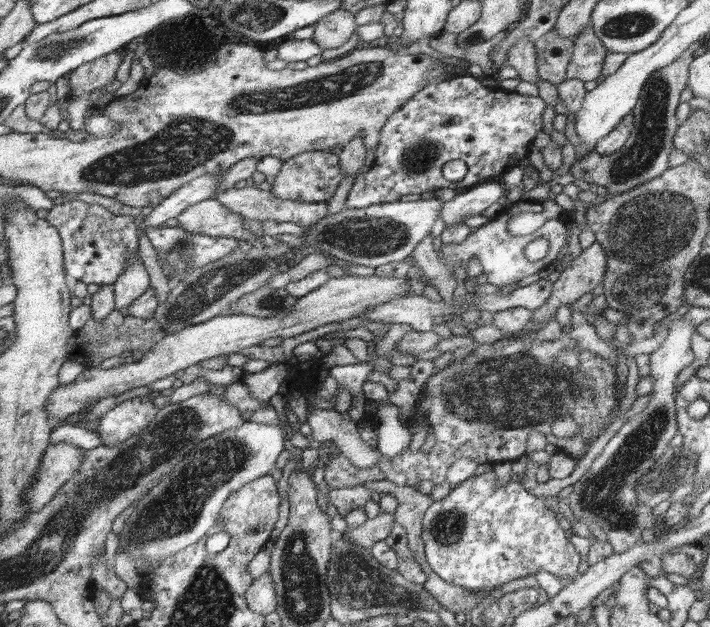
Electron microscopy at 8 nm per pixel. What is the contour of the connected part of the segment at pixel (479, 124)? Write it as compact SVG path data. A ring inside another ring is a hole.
M452 75L440 84L426 86L420 94L400 111L388 119L384 130L381 130L379 146L374 151L374 160L370 170L356 175L354 186L349 192L346 207L361 209L367 206L400 201L404 195L418 194L452 189L455 192L480 185L494 179L494 176L504 174L508 168L519 166L528 156L534 137L542 130L542 114L546 110L546 102L538 96L522 96L516 91L504 91L500 88L484 86L481 78L471 75ZM450 160L464 160L468 167L468 174L460 182L450 182L442 175L442 169Z

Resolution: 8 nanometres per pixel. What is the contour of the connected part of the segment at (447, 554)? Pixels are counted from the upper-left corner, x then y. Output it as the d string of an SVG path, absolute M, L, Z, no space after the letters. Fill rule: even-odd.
M494 470L468 478L455 486L445 498L433 501L422 525L425 560L431 570L440 579L474 593L496 589L512 580L535 576L540 571L549 572L563 583L572 582L582 562L582 556L570 544L566 530L558 526L556 513L546 506L546 501L532 495L518 481L500 483Z

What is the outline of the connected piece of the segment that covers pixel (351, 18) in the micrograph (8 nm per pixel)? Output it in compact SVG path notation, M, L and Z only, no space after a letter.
M339 8L328 14L313 26L312 41L320 49L335 49L348 42L358 30L355 15L351 11Z

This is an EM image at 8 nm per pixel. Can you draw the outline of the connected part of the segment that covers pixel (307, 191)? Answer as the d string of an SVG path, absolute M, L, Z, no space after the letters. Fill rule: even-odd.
M327 148L310 153L300 153L284 161L280 172L274 178L271 191L276 197L284 200L328 202L345 178L343 168L340 167L339 155L334 155Z

